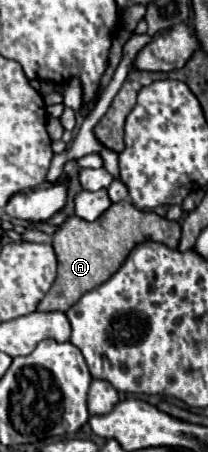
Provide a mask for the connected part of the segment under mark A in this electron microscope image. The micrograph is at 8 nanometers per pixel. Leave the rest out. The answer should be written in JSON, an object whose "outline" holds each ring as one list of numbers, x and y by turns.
{"outline":[[130,201,112,203,110,209,92,223,82,221,76,215,68,217,52,235,52,247,58,257,58,277,38,303,38,311,68,311,86,291,108,281,126,261,130,251,144,241,158,241,176,249,180,241,180,223,150,211,140,211]]}

